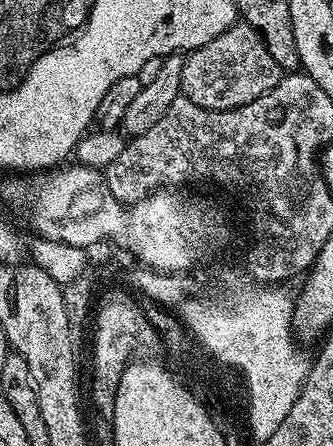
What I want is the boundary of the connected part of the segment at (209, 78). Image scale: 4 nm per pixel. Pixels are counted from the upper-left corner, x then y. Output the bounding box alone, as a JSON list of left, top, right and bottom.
[181,20,282,110]

